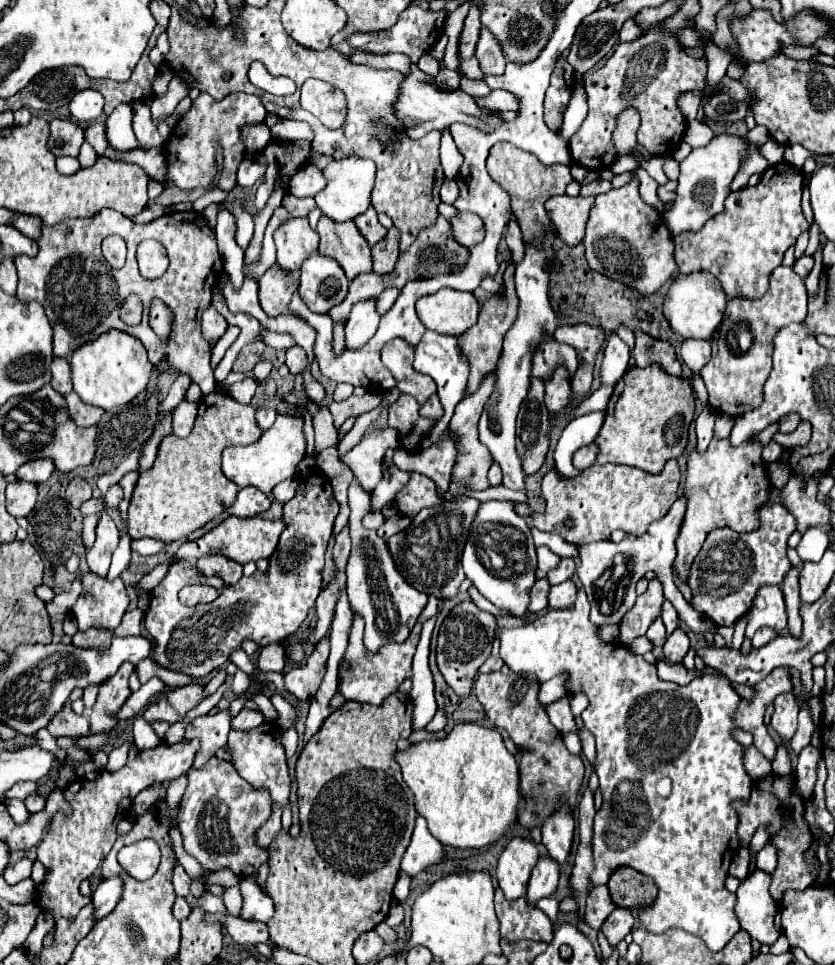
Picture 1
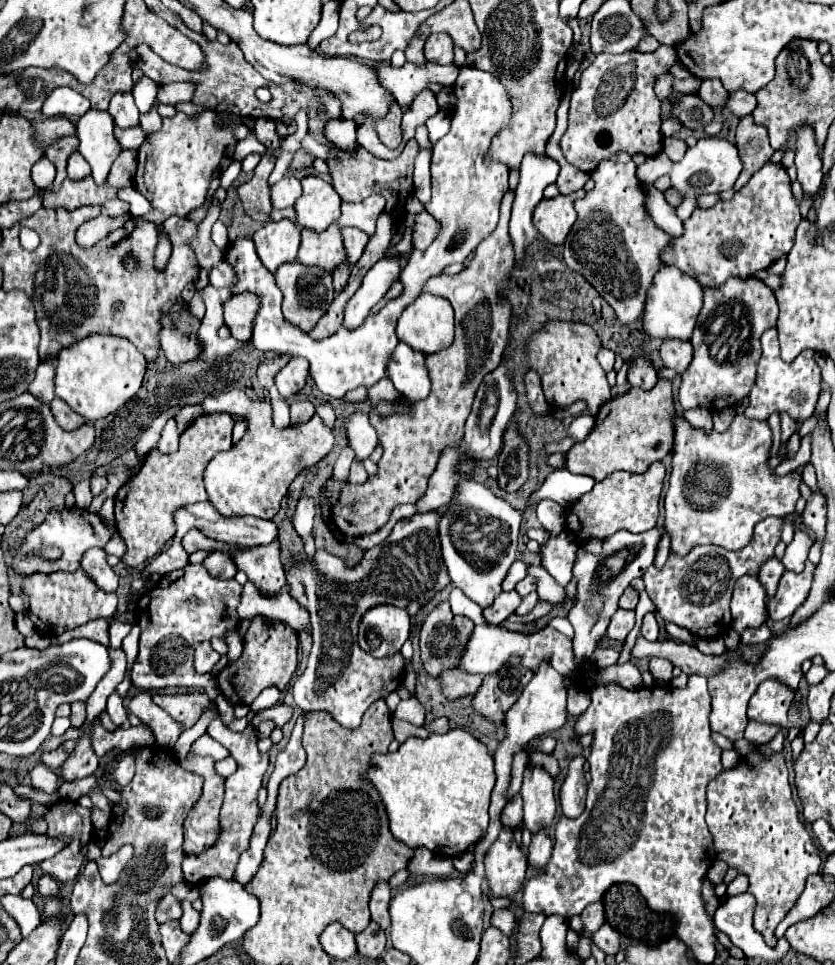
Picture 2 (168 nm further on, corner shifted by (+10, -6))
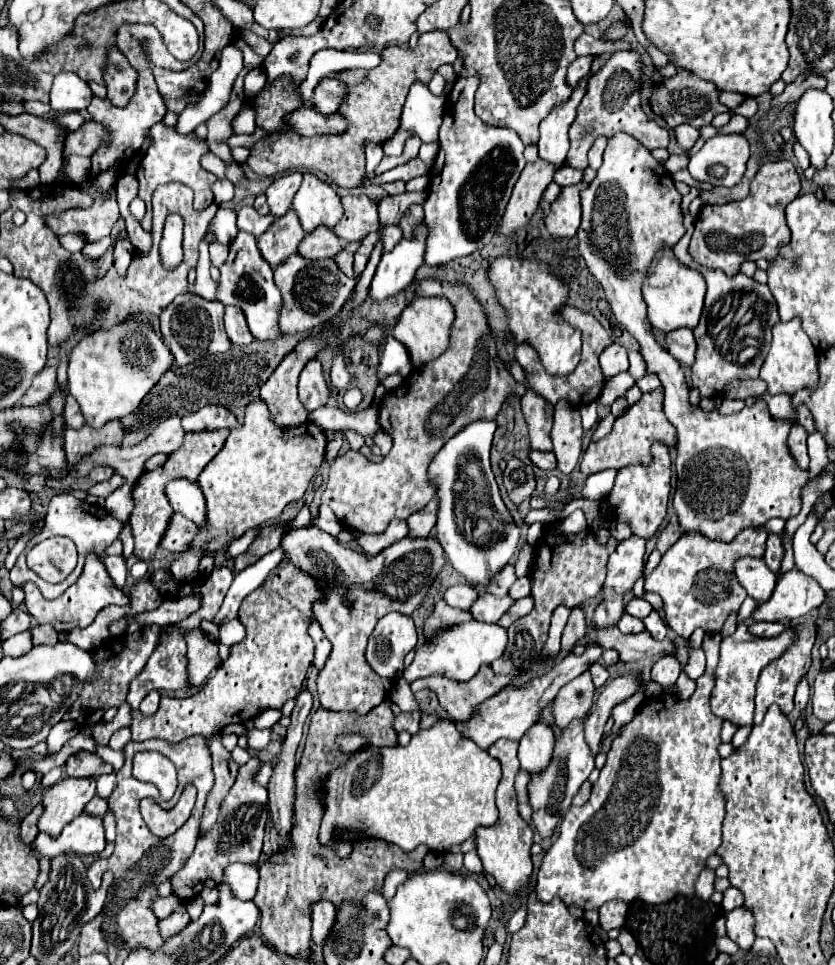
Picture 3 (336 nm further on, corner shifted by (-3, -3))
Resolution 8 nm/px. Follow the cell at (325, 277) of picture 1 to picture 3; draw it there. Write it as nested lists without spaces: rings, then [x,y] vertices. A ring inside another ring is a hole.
[[[292,254],[274,270],[274,282],[282,292],[284,306],[280,310],[280,330],[282,334],[298,334],[312,330],[328,320],[332,320],[350,298],[356,280],[344,276],[334,260],[308,260]]]

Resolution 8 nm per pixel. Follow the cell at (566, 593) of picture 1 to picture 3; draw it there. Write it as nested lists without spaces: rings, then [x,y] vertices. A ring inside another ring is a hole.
[[[520,598],[520,600],[516,600],[514,604],[512,604],[512,608],[500,618],[500,622],[498,622],[498,626],[504,626],[504,628],[508,628],[512,622],[516,622],[518,618],[522,618],[524,614],[528,614],[530,610],[532,610],[532,598]]]

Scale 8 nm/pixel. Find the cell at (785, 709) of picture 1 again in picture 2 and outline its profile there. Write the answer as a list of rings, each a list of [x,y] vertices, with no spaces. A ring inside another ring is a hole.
[[[769,679],[759,685],[755,697],[749,701],[747,717],[767,723],[787,727],[787,709],[793,701],[793,693],[775,679]]]

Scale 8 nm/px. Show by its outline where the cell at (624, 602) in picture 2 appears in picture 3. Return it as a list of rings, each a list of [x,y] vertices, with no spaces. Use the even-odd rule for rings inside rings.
[[[632,598],[630,602],[628,602],[628,606],[626,606],[626,612],[630,614],[630,616],[636,616],[636,618],[646,618],[646,614],[650,614],[652,612],[652,606],[646,602],[646,600],[642,600],[642,598]]]

